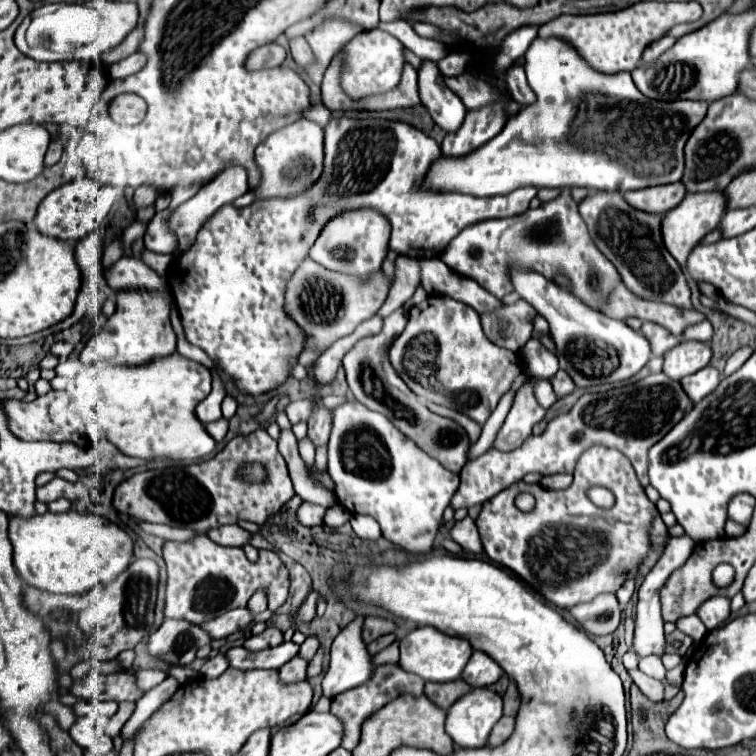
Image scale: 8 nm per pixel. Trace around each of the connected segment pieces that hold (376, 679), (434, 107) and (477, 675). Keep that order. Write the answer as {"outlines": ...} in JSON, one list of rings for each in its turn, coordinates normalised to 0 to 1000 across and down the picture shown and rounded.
{"outlines":[[[[500,881],[495,894],[474,907],[474,910],[463,910],[458,915],[450,915],[439,923],[439,944],[444,944],[452,955],[455,955],[455,976],[452,976],[452,989],[458,992],[468,992],[476,981],[476,966],[479,966],[479,958],[484,955],[484,950],[489,950],[495,942],[500,942],[500,937],[511,934],[516,926],[524,926],[532,915],[542,915],[548,921],[556,921],[561,913],[561,899],[553,897],[550,892],[540,892],[534,889],[532,884],[526,881]]],[[[563,79],[553,93],[553,116],[556,132],[566,143],[571,159],[590,175],[598,177],[606,172],[616,156],[616,140],[590,111],[585,108],[585,98],[577,85]]],[[[627,862],[622,876],[614,884],[611,897],[622,907],[630,910],[630,907],[648,907],[648,905],[659,902],[664,892],[667,892],[664,884],[648,868],[643,868],[640,862]]]]}

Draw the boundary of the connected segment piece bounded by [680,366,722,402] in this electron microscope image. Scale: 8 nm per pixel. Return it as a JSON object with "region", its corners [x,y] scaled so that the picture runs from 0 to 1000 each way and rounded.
{"region":[[[934,484],[929,489],[923,489],[921,495],[913,495],[907,500],[899,503],[902,513],[907,516],[907,521],[918,529],[918,532],[926,532],[929,526],[934,526],[934,521],[944,519],[950,505],[955,503],[952,492],[944,489],[944,484]]]}

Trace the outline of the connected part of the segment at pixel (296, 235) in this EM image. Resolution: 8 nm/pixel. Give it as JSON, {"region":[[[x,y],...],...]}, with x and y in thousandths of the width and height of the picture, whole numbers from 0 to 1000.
{"region":[[[439,156],[429,172],[429,225],[413,246],[384,262],[336,265],[325,275],[294,272],[294,278],[288,278],[265,302],[257,323],[235,339],[230,349],[233,360],[222,360],[222,376],[233,405],[238,402],[235,413],[246,452],[267,460],[288,484],[294,497],[302,497],[310,505],[317,521],[341,524],[347,519],[365,516],[384,500],[386,487],[394,481],[394,471],[405,460],[405,442],[399,442],[399,434],[386,426],[376,410],[378,378],[437,288],[458,278],[500,278],[519,299],[513,323],[516,331],[542,336],[545,341],[579,341],[593,320],[616,299],[648,288],[675,288],[690,283],[712,254],[706,246],[690,246],[669,259],[648,262],[574,254],[561,249],[561,235],[579,204],[585,204],[582,193],[569,180],[540,164],[487,167],[476,159]]]}

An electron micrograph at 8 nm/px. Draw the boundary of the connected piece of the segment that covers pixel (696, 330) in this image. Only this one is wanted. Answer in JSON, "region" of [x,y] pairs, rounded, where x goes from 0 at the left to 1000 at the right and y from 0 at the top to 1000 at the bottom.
{"region":[[[929,423],[918,431],[910,431],[905,437],[905,450],[923,450],[923,452],[937,452],[942,447],[942,431],[937,423]]]}

